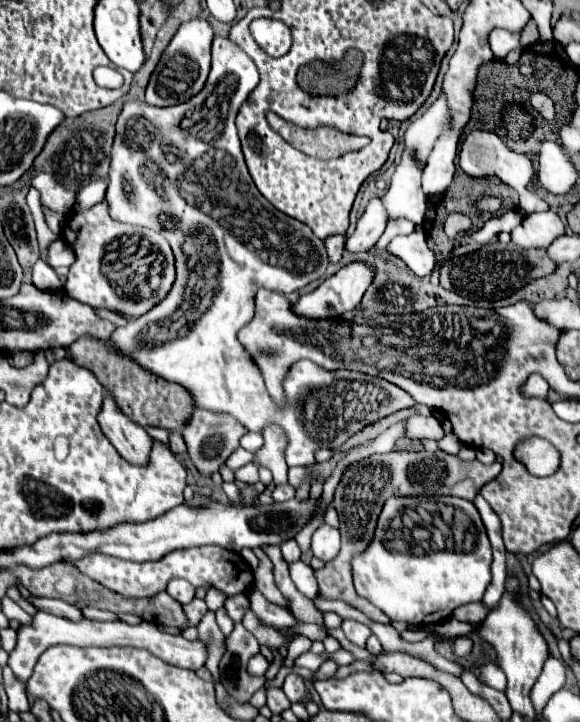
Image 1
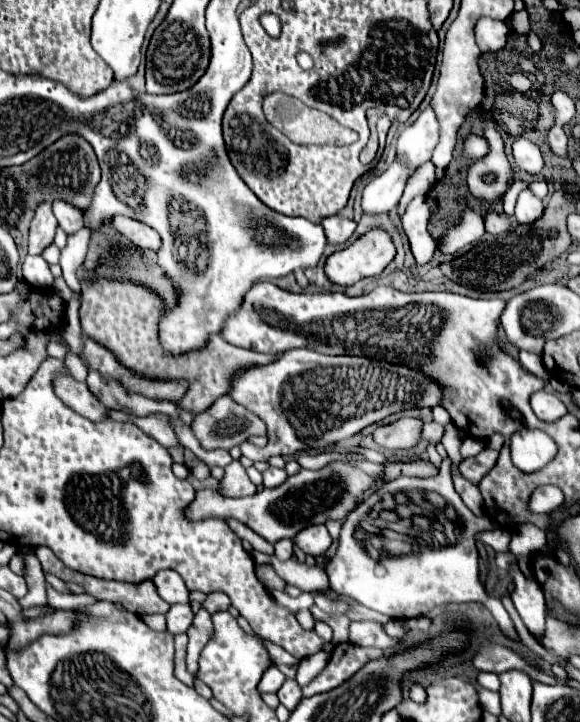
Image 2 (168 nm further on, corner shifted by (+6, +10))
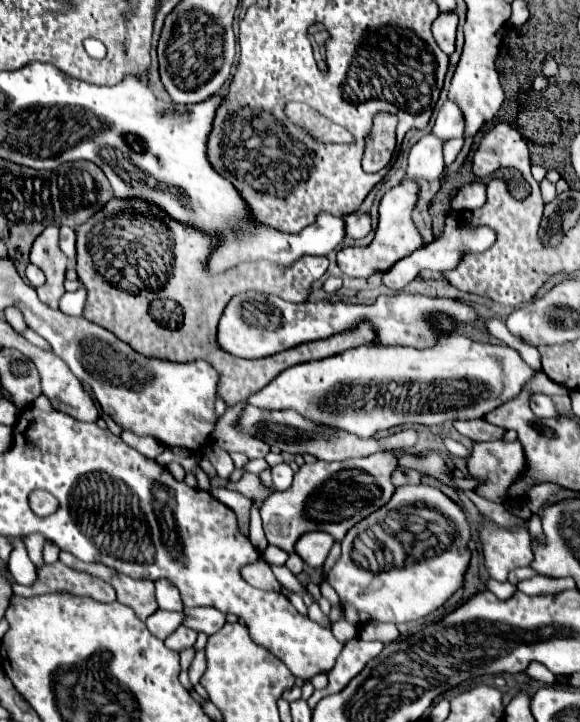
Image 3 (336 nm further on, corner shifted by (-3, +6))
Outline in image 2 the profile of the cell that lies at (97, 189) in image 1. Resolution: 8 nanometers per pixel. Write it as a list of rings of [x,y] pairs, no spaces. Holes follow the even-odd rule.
[[[63,200],[53,202],[53,214],[55,214],[57,222],[59,222],[59,228],[67,236],[71,236],[71,234],[75,234],[75,232],[79,232],[83,228],[83,214],[75,206],[71,206],[71,204],[63,202]]]

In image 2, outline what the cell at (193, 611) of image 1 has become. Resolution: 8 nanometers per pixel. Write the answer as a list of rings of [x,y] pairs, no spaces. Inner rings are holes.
[[[173,604],[165,614],[165,618],[167,618],[167,632],[183,634],[193,622],[193,610],[189,604]]]

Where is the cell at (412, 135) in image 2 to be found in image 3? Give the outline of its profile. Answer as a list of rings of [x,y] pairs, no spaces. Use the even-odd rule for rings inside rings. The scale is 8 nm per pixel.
[[[446,102],[436,116],[432,134],[438,138],[460,138],[462,132],[464,132],[464,120],[462,120],[460,110],[456,110],[452,102]]]

